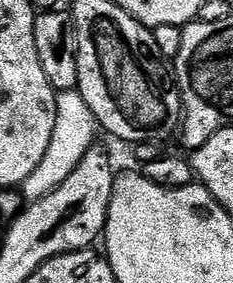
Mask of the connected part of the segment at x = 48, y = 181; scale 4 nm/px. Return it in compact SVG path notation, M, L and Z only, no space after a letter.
M78 91L61 92L56 95L55 101L57 126L53 126L53 138L49 140L49 150L45 150L45 158L41 158L41 166L37 166L37 170L33 170L33 174L29 174L29 178L25 178L25 182L21 185L24 201L27 202L45 198L50 192L61 187L65 178L69 178L69 174L77 170L87 151L97 144L95 115L89 110L85 98L81 98Z

